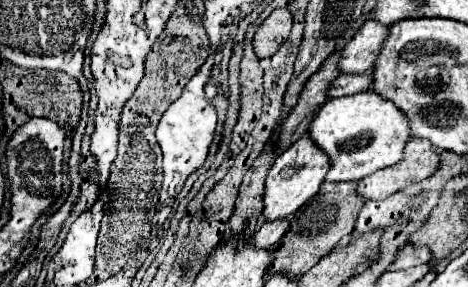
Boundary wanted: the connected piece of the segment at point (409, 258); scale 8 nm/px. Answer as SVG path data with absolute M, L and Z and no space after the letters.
M406 245L404 249L400 249L396 261L390 265L390 269L408 269L408 267L416 267L422 263L428 263L432 259L432 251L430 247L418 247L418 245Z

